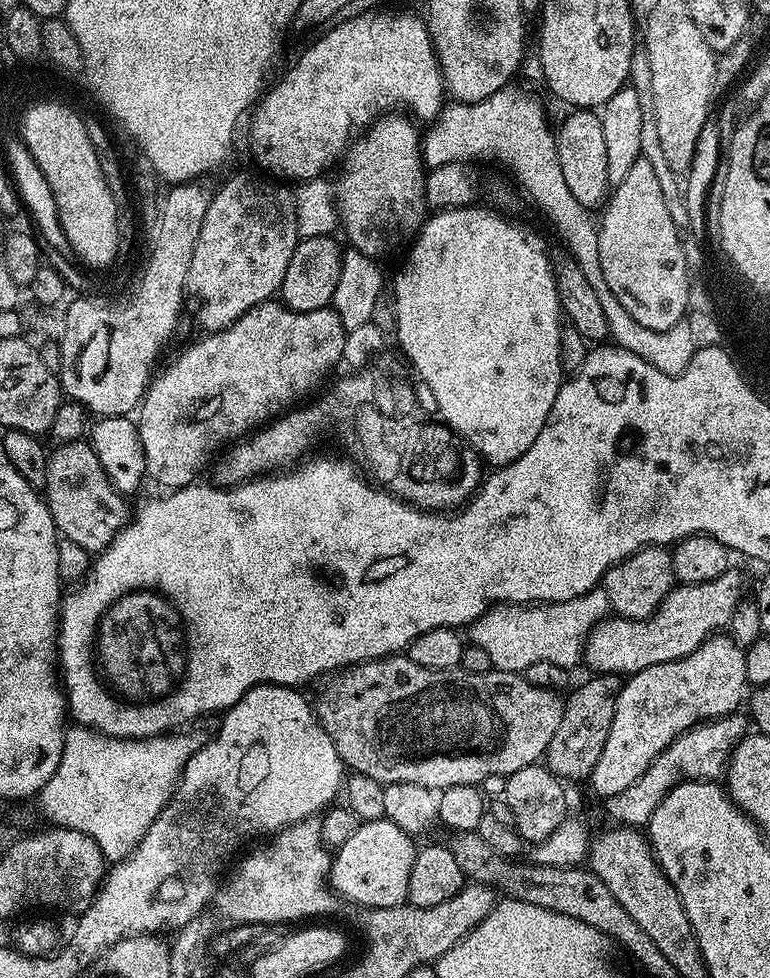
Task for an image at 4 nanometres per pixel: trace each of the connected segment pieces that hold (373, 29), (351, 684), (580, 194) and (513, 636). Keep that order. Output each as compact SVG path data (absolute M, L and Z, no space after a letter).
M364 12L353 20L343 20L333 23L325 36L318 37L297 58L296 65L285 74L284 80L278 81L273 88L271 85L251 113L252 156L265 168L263 171L273 177L288 182L323 177L324 171L348 151L354 134L371 126L381 116L393 110L412 108L411 115L417 121L432 122L446 104L446 77L442 61L423 15L415 16L412 12Z
M404 654L384 656L378 664L368 660L333 675L320 701L315 701L314 711L345 765L383 786L414 783L443 790L459 784L480 786L491 776L512 776L547 753L550 738L562 722L565 697L559 691L526 682L518 672L470 674L461 667L430 670Z
M572 110L555 133L558 165L571 193L582 206L596 210L607 201L610 185L607 176L605 133L602 130L601 113L596 110Z
M602 586L557 604L497 604L472 623L470 640L490 654L491 663L496 660L496 644L584 644L592 633L592 627L605 619L610 609L610 598Z

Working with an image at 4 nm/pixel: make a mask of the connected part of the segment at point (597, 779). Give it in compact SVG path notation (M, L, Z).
M717 634L712 637L698 650L686 654L686 658L666 662L658 666L650 666L641 672L634 672L623 681L620 689L620 697L614 710L614 722L610 726L610 738L606 746L602 746L602 758L594 766L590 783L592 792L601 798L617 796L626 790L654 762L654 758L674 738L678 738L687 730L694 728L697 724L703 724L710 720L718 720L722 716L733 715L740 703L745 703L750 692L747 678L745 649L741 648L731 635Z

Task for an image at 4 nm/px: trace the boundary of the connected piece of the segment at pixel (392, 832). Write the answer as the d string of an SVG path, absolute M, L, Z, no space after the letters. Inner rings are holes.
M388 819L366 821L332 856L330 888L337 897L361 904L361 909L393 908L408 899L410 874L416 861L418 844Z

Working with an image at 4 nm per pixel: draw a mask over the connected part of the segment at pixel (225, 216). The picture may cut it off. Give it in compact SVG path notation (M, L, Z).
M240 172L230 177L224 188L215 189L208 203L206 218L202 218L202 230L198 230L198 242L190 258L186 288L191 299L192 296L196 299L196 320L204 327L205 333L229 328L246 310L275 297L282 286L282 278L286 278L286 266L290 266L296 243L302 238L293 189L287 183L260 176L247 176Z

